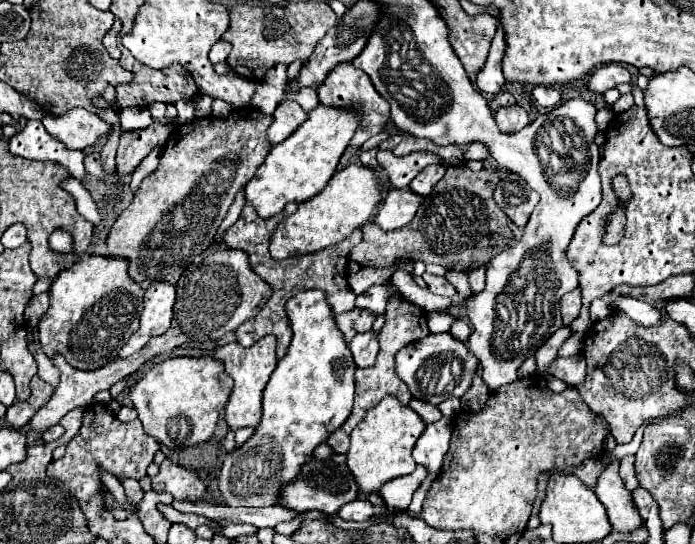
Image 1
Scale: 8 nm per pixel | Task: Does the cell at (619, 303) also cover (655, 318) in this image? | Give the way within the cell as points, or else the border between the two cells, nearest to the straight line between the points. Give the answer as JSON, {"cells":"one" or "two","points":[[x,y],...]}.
{"cells":"one","points":[[637,311]]}

